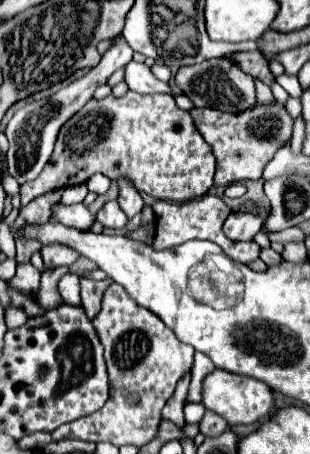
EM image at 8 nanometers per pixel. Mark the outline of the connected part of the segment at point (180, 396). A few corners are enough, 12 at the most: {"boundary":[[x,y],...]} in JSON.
{"boundary":[[189,375],[177,385],[163,417],[185,427],[183,403],[187,399]]}

